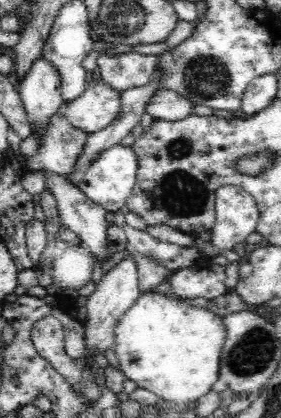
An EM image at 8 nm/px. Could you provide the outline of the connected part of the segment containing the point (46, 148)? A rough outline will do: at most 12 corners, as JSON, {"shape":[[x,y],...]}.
{"shape":[[62,114],[49,120],[28,170],[72,174],[87,140]]}

